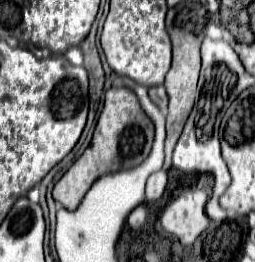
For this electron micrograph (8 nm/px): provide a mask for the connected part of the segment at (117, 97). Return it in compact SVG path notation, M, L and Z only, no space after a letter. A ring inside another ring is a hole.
M115 86L109 88L105 94L103 112L97 120L97 128L95 128L91 146L81 154L79 160L75 160L75 164L55 184L53 198L57 202L61 202L67 210L75 210L97 178L101 178L103 174L109 174L109 172L123 170L123 168L139 166L151 152L153 134L155 134L153 124L151 124L149 116L143 112L143 108L139 106L135 92L129 88L123 88L123 86L121 88L115 88ZM121 144L127 144L127 156L125 158L123 158Z

